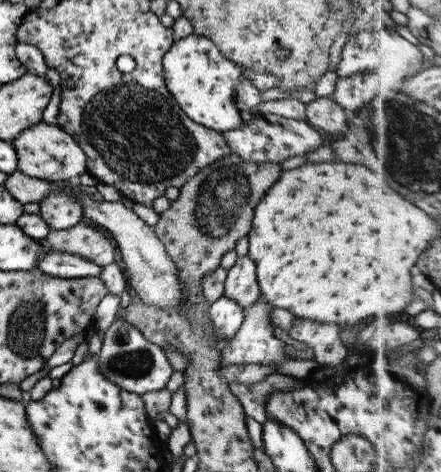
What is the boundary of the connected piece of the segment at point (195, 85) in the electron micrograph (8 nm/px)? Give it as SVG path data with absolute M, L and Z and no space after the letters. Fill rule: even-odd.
M188 35L173 41L162 56L161 65L170 99L178 102L192 122L221 133L260 116L257 111L258 103L262 103L260 90L248 84L240 64L224 58L207 38Z

